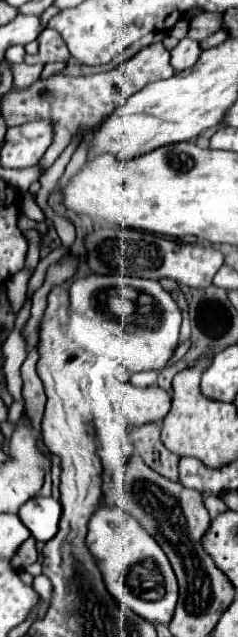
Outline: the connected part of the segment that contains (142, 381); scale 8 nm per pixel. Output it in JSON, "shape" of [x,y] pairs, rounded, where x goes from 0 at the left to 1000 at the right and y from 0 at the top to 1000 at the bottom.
{"shape":[[[647,582],[571,586],[571,589],[546,592],[546,601],[555,601],[555,604],[580,604],[580,608],[630,608],[630,604],[655,601],[655,592],[664,592],[664,586],[647,586]]]}

